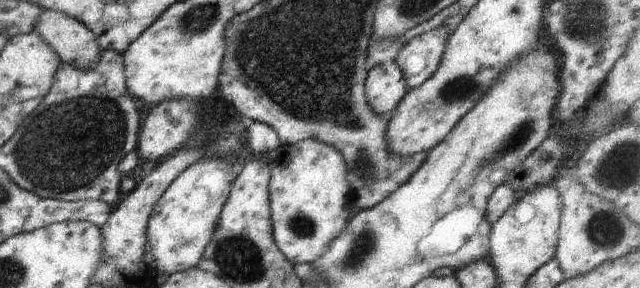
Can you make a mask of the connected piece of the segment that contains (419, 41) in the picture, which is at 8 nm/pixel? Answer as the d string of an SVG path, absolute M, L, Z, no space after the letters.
M444 27L430 30L410 40L399 51L396 63L409 89L421 86L439 68L448 39Z

